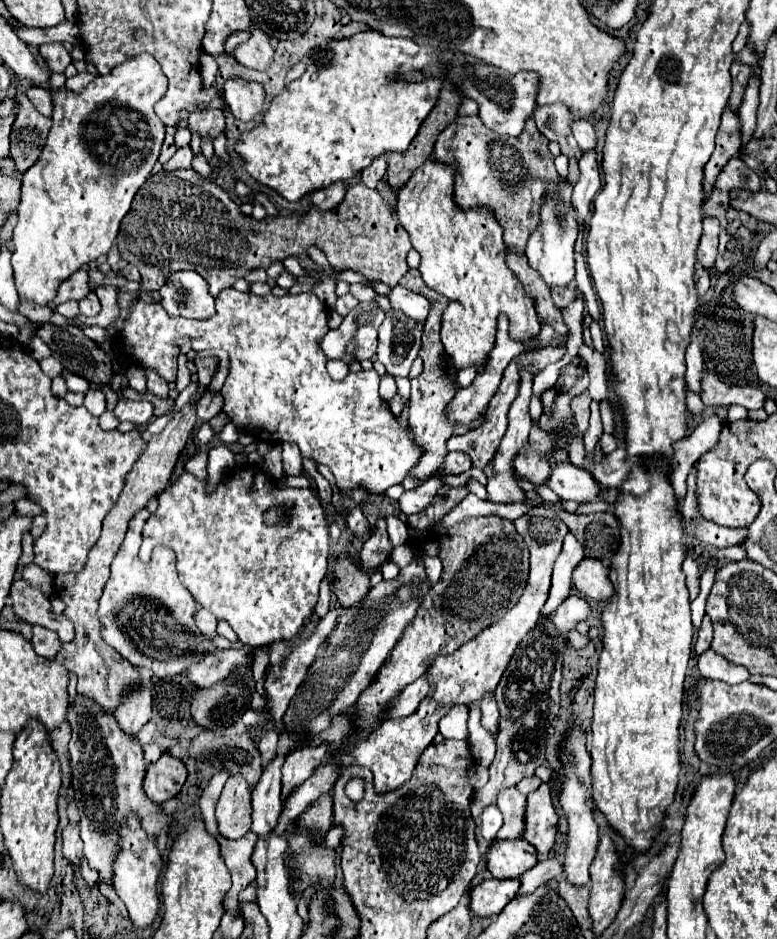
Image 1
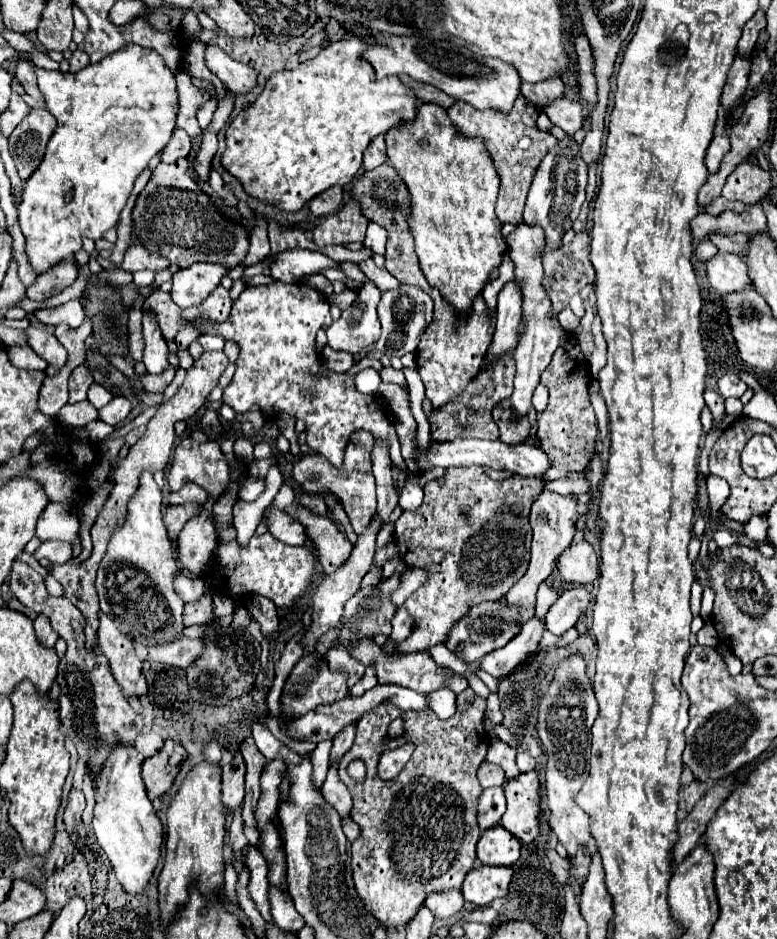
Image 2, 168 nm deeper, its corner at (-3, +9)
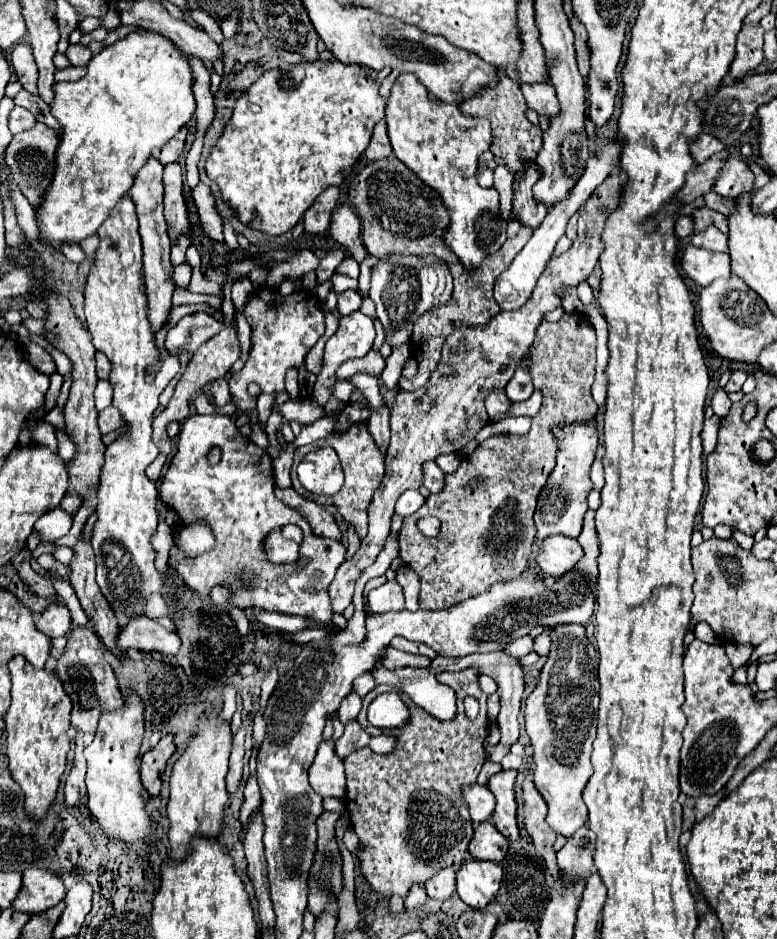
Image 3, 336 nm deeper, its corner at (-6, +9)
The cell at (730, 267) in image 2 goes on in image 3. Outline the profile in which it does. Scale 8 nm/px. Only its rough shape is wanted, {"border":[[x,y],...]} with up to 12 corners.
{"border":[[694,245],[680,267],[700,287],[732,277],[730,257]]}

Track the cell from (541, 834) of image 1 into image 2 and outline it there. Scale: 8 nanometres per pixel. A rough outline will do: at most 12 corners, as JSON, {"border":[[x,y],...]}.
{"border":[[535,771],[505,787],[507,811],[501,825],[533,843],[543,815]]}

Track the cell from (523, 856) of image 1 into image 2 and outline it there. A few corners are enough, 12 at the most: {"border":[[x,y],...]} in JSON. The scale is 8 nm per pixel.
{"border":[[497,825],[481,833],[483,865],[509,867],[521,857],[521,841]]}

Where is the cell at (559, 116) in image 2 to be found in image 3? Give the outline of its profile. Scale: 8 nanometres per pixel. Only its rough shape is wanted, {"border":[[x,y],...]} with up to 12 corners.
{"border":[[550,83],[520,85],[530,109],[558,115],[560,105]]}

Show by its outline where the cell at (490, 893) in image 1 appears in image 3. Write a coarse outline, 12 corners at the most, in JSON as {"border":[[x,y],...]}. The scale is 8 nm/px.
{"border":[[466,861],[456,871],[456,893],[474,909],[498,893],[502,867]]}

